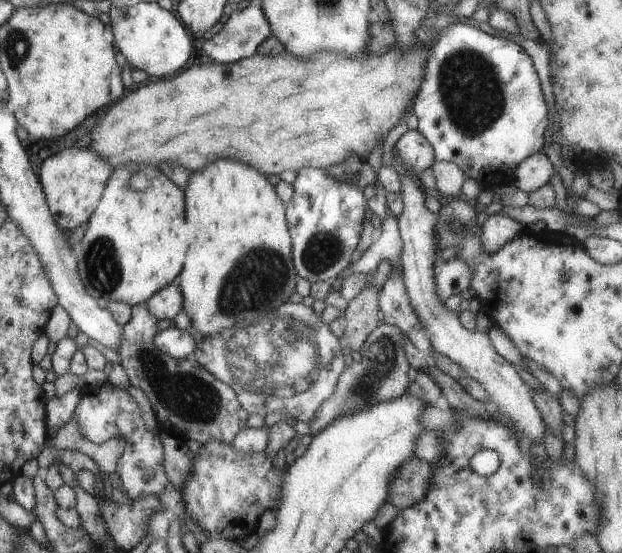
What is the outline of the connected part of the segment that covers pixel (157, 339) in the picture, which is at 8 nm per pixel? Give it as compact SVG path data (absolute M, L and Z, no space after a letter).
M173 324L166 330L158 332L154 337L154 346L159 353L176 360L188 359L196 350L193 333L190 330L179 330Z

